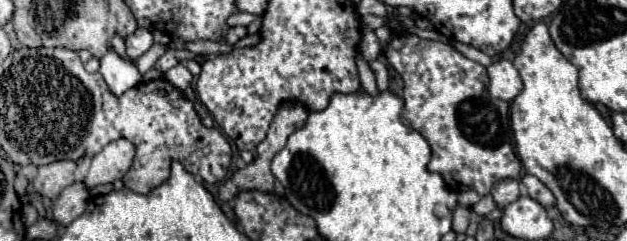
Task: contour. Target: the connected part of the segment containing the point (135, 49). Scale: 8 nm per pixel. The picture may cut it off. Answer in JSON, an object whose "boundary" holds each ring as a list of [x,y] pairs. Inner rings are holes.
{"boundary":[[[135,30],[135,32],[125,40],[125,44],[127,44],[127,56],[129,56],[131,60],[137,60],[139,56],[143,56],[143,54],[151,48],[151,44],[153,44],[153,34],[149,32],[149,30]]]}

